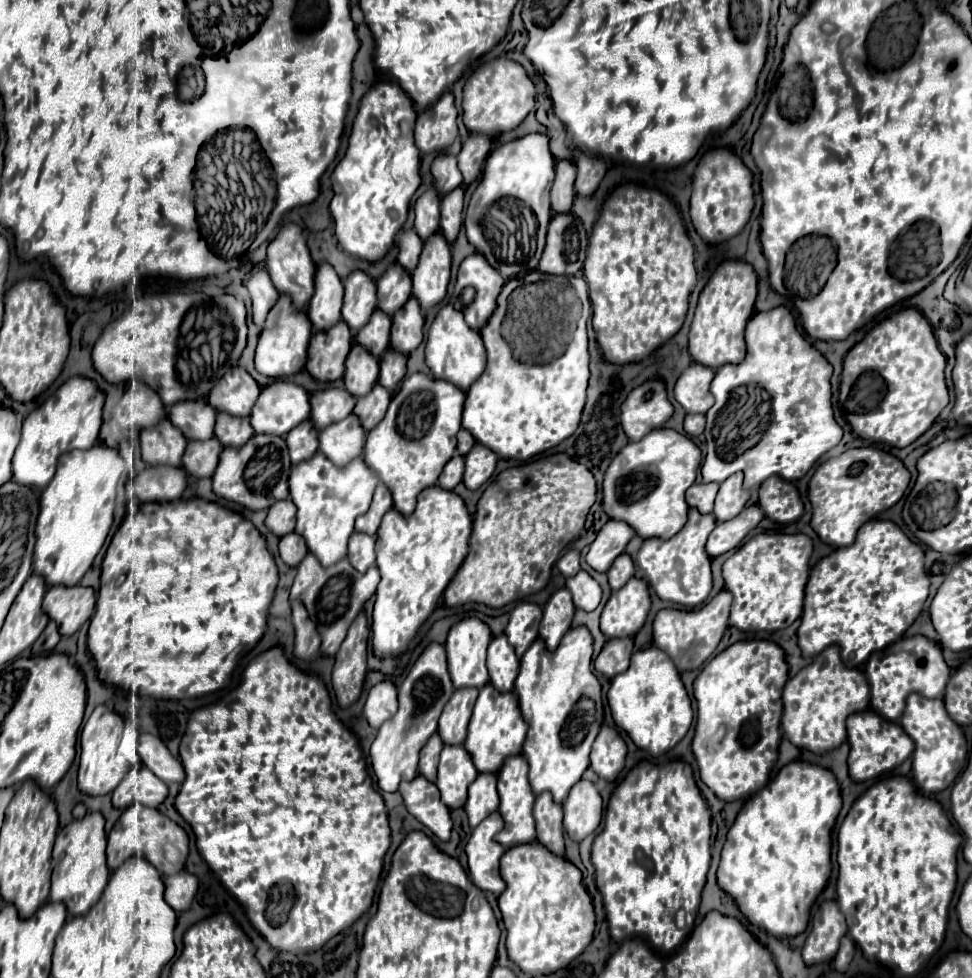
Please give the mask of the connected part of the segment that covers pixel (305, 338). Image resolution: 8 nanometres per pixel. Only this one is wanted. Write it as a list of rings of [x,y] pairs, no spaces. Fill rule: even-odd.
[[[281,295],[275,307],[271,309],[271,313],[267,315],[265,329],[259,335],[259,345],[257,345],[257,355],[255,355],[257,371],[273,379],[301,373],[307,361],[307,347],[309,347],[311,335],[313,335],[313,329],[311,329],[311,323],[307,321],[307,313],[295,311],[295,307],[291,305],[291,299]]]

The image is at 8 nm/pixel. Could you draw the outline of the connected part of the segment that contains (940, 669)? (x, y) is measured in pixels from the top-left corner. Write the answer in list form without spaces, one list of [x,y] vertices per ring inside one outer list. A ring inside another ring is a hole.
[[[903,637],[887,649],[873,653],[863,669],[871,685],[871,711],[879,717],[897,723],[905,709],[905,701],[911,693],[919,693],[927,699],[941,699],[949,681],[949,667],[943,661],[943,651],[927,637]]]

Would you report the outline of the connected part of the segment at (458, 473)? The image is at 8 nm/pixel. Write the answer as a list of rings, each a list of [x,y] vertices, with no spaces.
[[[455,453],[455,457],[445,465],[441,477],[439,477],[439,487],[441,489],[447,489],[447,491],[453,491],[457,483],[461,483],[463,479],[463,469],[465,469],[465,461],[459,453]]]

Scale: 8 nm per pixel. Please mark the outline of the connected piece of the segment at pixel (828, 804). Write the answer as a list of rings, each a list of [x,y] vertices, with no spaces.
[[[805,761],[785,765],[773,781],[743,805],[727,833],[717,879],[719,887],[733,897],[741,913],[753,925],[779,939],[795,937],[807,929],[811,907],[831,877],[831,831],[841,807],[841,789],[835,773]]]

